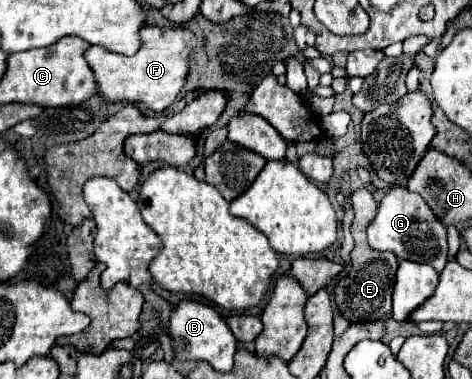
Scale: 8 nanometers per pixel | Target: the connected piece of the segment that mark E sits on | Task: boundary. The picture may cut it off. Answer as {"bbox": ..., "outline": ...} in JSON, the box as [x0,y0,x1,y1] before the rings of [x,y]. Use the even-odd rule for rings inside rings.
{"bbox":[333,189,399,323],"outline":[[[357,189],[351,195],[351,203],[353,203],[353,211],[355,211],[355,219],[351,225],[351,231],[355,237],[355,249],[351,253],[353,265],[347,269],[345,277],[339,279],[339,285],[335,287],[333,305],[337,311],[341,311],[345,315],[347,321],[361,323],[361,321],[375,321],[375,319],[383,319],[383,317],[391,315],[391,293],[393,293],[395,271],[399,267],[399,261],[393,253],[375,251],[367,243],[367,227],[371,225],[371,221],[377,215],[377,203],[375,203],[373,195],[367,189]]]}

